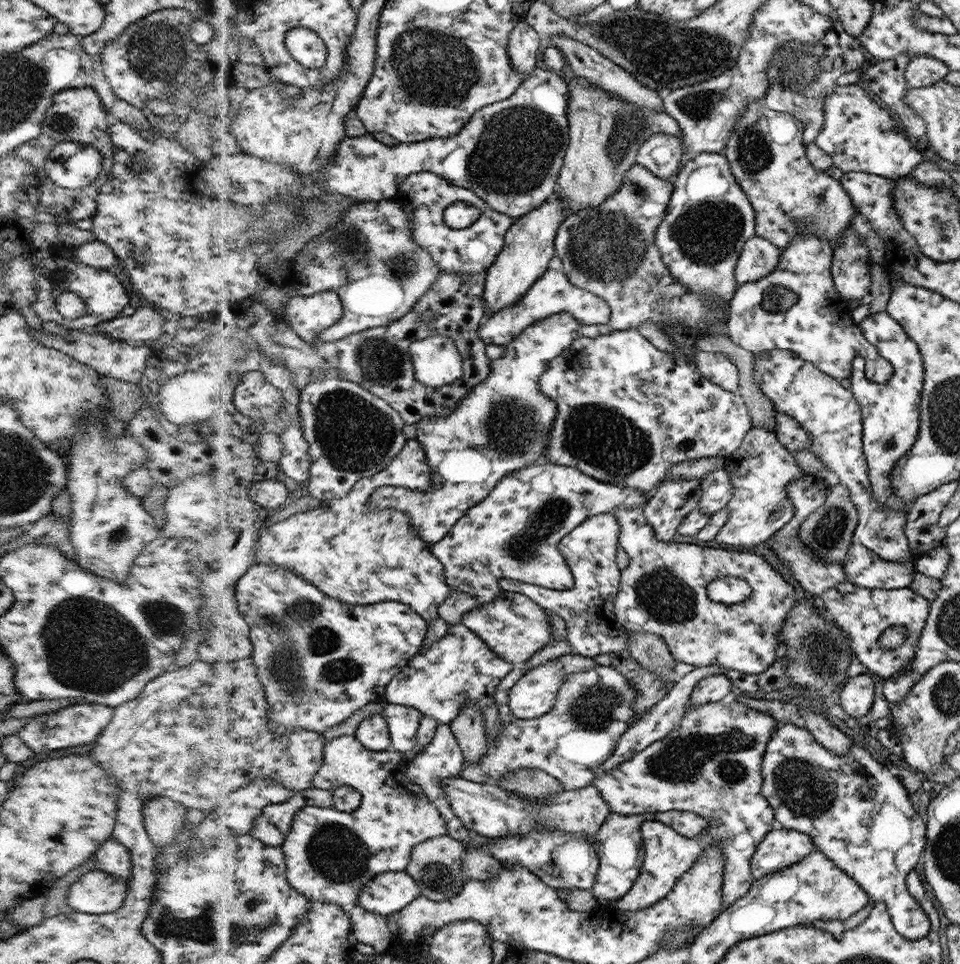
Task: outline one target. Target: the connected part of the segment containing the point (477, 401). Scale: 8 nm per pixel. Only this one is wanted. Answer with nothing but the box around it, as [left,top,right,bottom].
[368,312,612,548]

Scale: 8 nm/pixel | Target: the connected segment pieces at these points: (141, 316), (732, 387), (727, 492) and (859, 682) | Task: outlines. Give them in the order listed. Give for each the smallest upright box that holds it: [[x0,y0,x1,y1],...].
[[94,306,166,344],[694,350,739,392],[697,470,733,514],[839,673,878,718]]

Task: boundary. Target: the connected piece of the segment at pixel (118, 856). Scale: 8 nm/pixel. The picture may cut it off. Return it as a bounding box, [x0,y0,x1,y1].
[93,837,132,880]

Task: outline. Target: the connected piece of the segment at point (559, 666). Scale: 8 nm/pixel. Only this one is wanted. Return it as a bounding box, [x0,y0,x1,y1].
[509,654,597,720]

